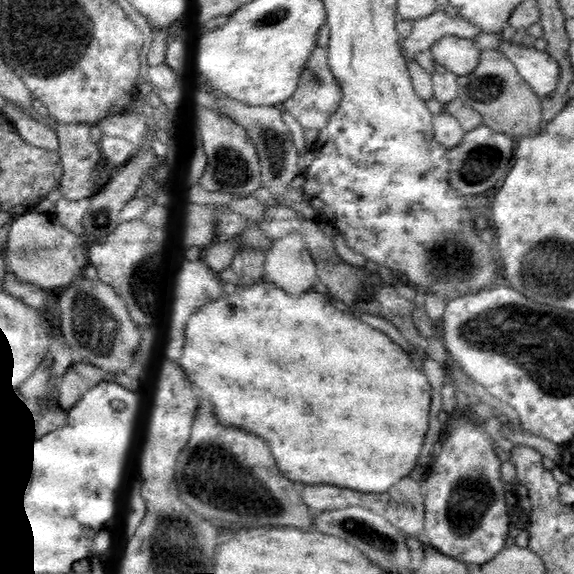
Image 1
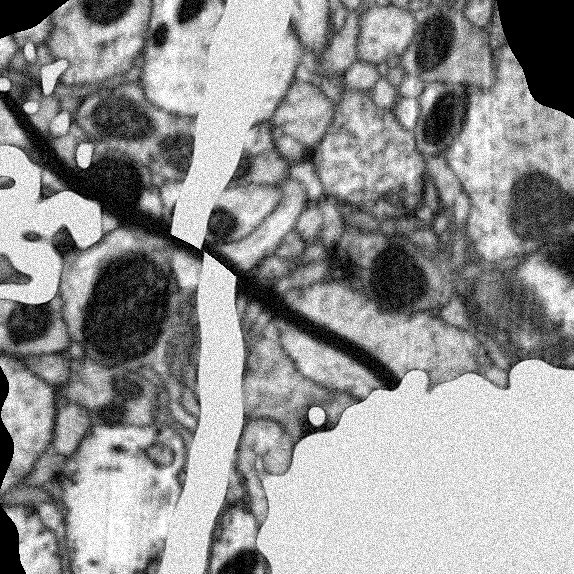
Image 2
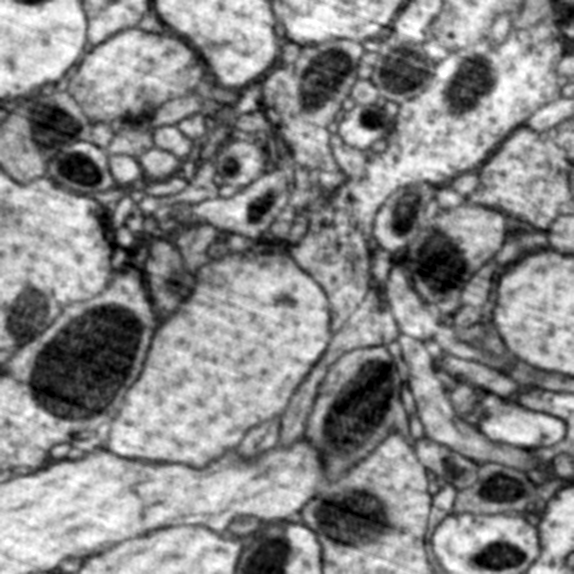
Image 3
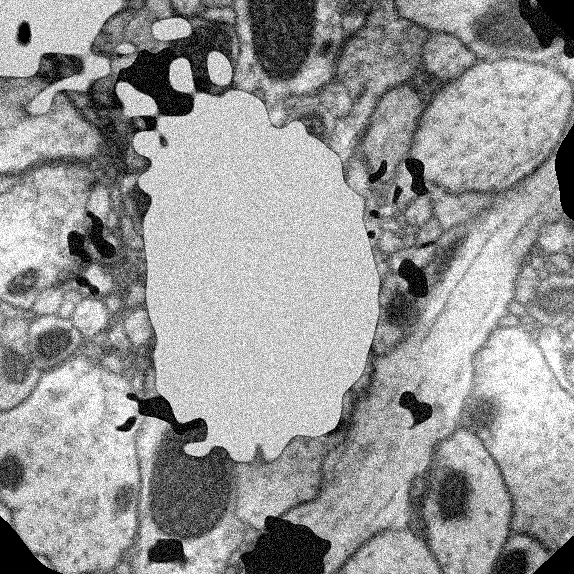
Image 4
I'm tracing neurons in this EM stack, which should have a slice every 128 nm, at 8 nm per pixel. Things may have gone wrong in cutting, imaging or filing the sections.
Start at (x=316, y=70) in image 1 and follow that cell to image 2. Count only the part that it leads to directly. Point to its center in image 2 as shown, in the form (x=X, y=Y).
(x=304, y=112)

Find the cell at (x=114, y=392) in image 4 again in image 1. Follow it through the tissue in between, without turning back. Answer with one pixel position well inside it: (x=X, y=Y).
(x=570, y=222)

